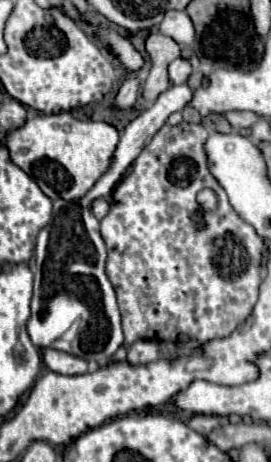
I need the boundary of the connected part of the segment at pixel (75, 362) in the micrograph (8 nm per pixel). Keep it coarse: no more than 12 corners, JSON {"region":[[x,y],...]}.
{"region":[[43,349],[43,361],[61,375],[83,375],[87,361],[57,349]]}

